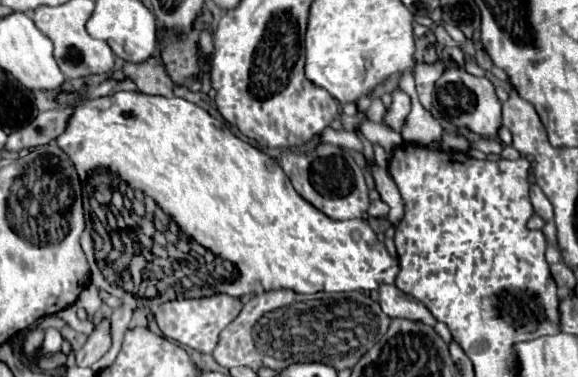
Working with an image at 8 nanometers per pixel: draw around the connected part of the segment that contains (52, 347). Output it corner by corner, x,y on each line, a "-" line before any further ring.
46,328
46,338
44,338
44,346
42,350
38,352
40,356
48,356
48,354
54,354
58,352
62,346
62,336
56,328

